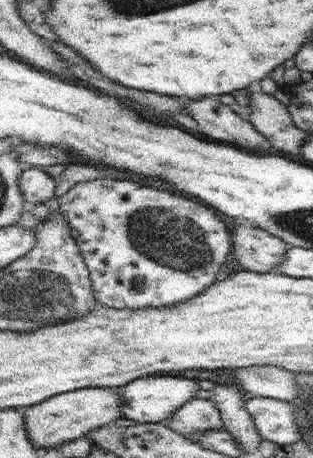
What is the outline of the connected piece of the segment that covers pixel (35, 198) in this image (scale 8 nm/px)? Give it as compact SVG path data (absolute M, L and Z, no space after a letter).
M26 167L22 174L22 189L30 206L49 204L57 197L58 182L42 167Z

